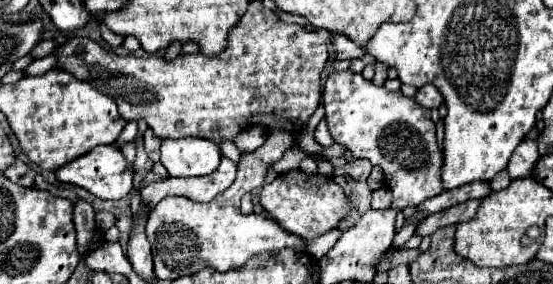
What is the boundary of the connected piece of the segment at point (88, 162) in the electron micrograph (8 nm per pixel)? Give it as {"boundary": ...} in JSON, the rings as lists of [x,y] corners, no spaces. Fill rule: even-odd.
{"boundary":[[[115,145],[95,147],[93,151],[89,151],[89,155],[77,157],[75,163],[67,163],[67,167],[57,169],[59,181],[79,185],[99,199],[123,199],[123,197],[127,197],[129,191],[133,189],[133,177],[135,177],[133,167],[127,165],[123,153]]]}

